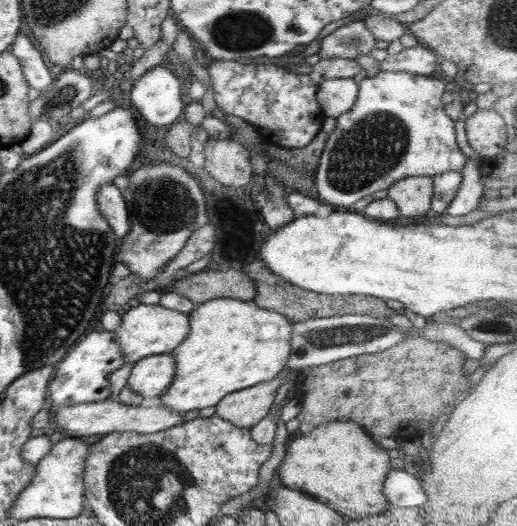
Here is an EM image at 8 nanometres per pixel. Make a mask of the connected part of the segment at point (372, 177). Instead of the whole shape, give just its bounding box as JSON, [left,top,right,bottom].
[314,70,468,209]

